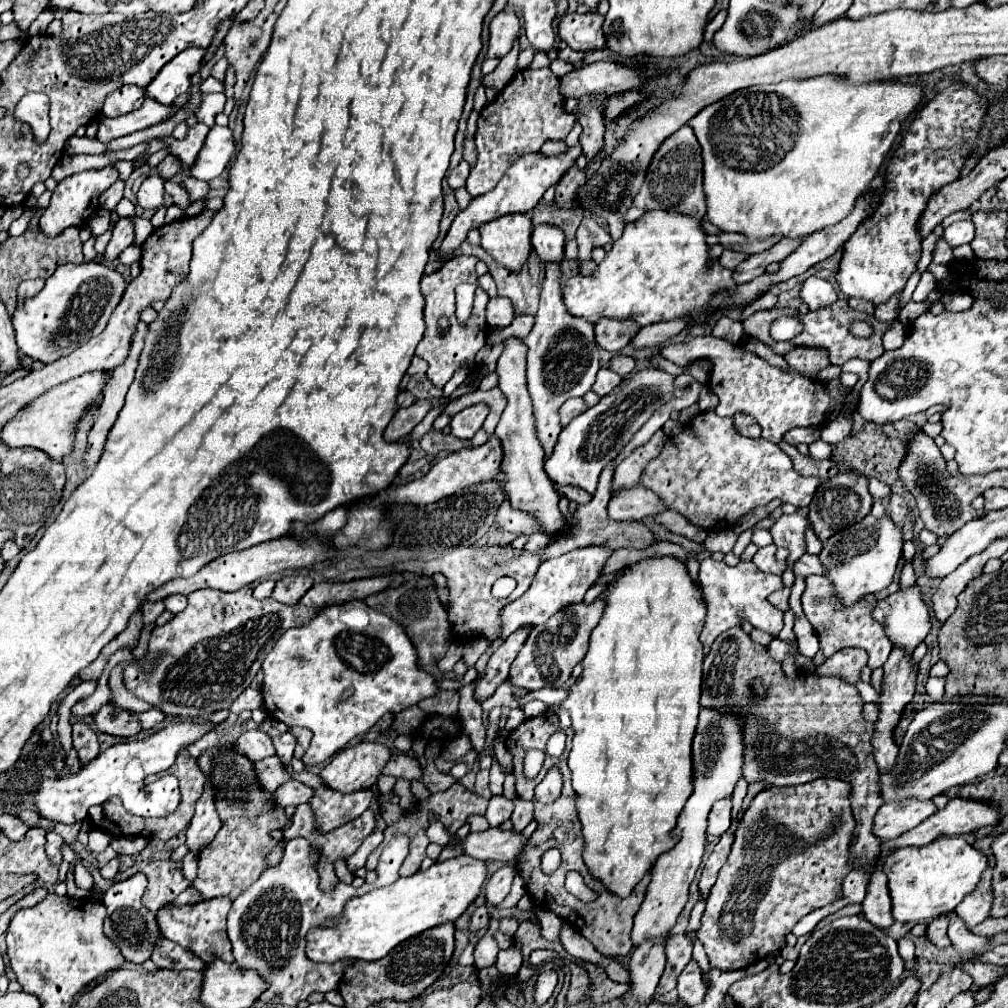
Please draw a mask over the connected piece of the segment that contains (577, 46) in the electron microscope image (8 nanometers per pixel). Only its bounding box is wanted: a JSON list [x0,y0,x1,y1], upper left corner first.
[558,11,606,51]

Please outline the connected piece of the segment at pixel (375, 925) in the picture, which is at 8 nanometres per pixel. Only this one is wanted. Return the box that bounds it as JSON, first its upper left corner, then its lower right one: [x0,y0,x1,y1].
[306,855,486,963]

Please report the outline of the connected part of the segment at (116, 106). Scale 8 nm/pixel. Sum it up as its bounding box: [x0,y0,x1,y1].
[102,85,144,117]

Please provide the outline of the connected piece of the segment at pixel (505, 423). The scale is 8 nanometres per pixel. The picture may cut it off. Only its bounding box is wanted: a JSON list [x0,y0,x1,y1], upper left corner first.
[496,337,568,537]

